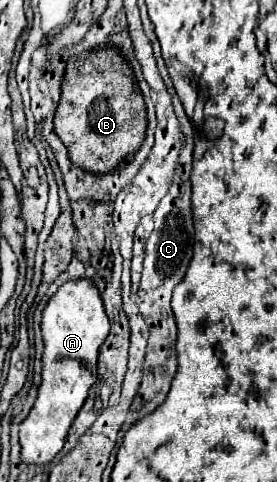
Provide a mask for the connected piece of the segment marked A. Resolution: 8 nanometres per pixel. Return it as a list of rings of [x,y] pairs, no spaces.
[[[90,280],[66,282],[42,312],[42,382],[36,402],[20,422],[20,460],[26,466],[48,464],[64,446],[66,434],[82,408],[96,376],[88,368],[96,368],[98,350],[110,330],[98,288]]]

